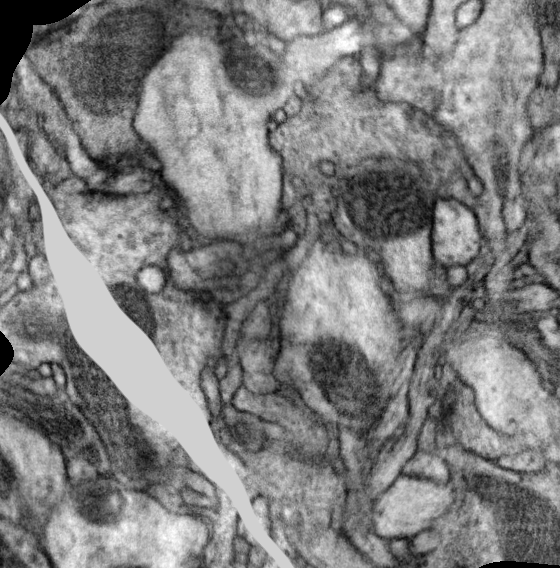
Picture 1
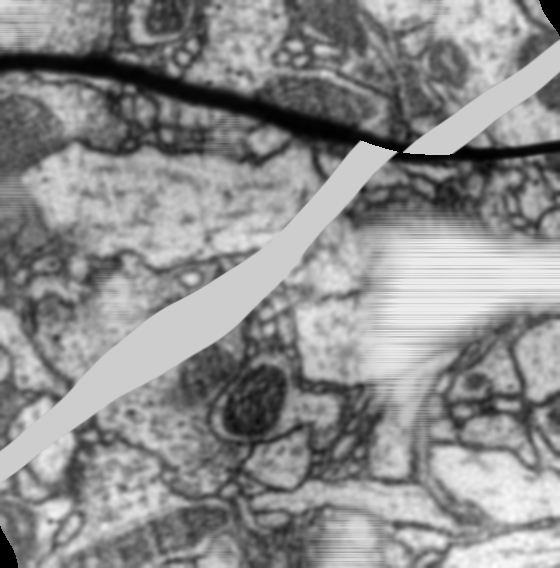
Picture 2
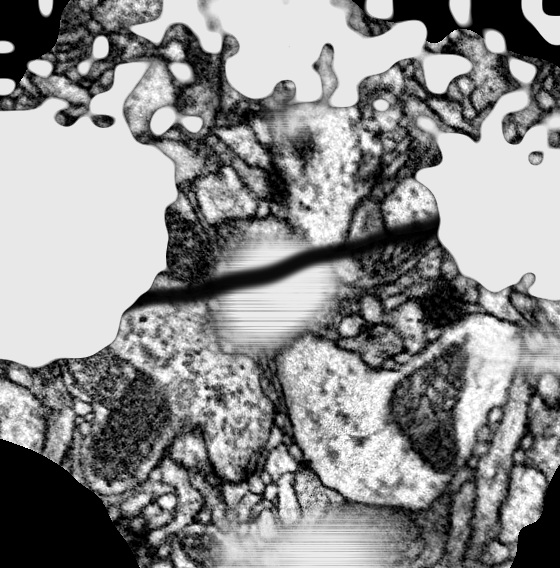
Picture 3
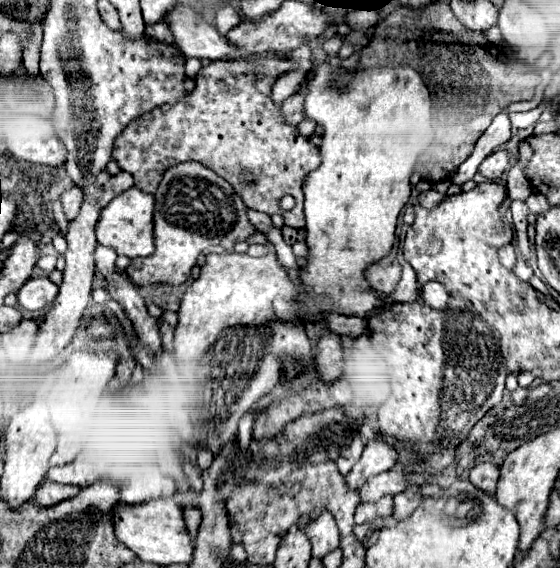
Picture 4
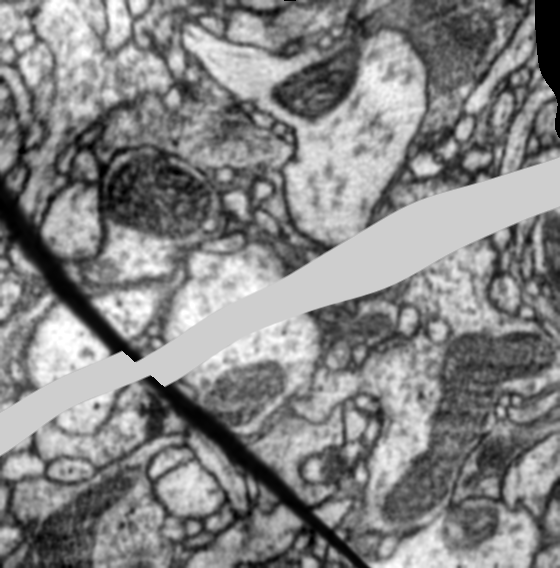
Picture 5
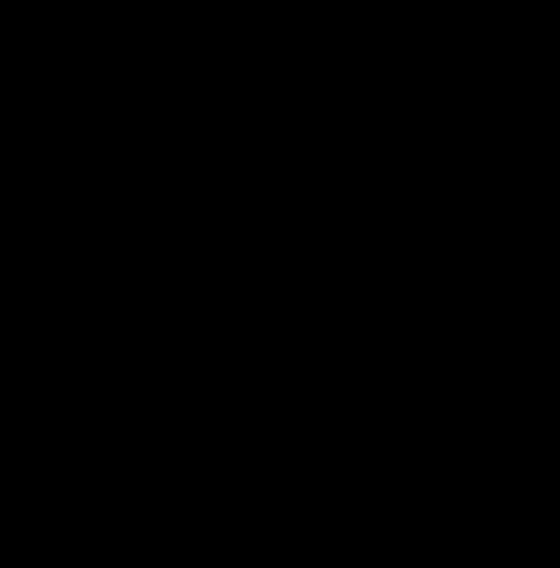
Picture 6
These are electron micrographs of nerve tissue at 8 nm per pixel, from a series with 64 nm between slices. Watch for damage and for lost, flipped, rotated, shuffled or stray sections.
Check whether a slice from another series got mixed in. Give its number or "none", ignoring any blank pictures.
none

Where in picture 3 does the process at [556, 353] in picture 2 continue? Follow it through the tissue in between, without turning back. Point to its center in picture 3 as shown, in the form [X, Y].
[140, 93]

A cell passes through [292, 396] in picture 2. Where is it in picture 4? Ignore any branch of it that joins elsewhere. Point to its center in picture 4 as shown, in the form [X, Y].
[198, 211]

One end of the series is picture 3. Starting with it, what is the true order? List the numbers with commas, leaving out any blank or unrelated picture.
3, 5, 1, 4, 2

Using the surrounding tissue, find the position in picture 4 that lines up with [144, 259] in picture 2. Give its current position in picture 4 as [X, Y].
[319, 170]

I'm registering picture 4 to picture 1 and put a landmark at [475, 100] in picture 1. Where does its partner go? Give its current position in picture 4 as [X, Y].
[105, 96]

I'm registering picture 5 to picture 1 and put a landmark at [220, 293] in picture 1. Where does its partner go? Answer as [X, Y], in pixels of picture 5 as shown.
[376, 339]

